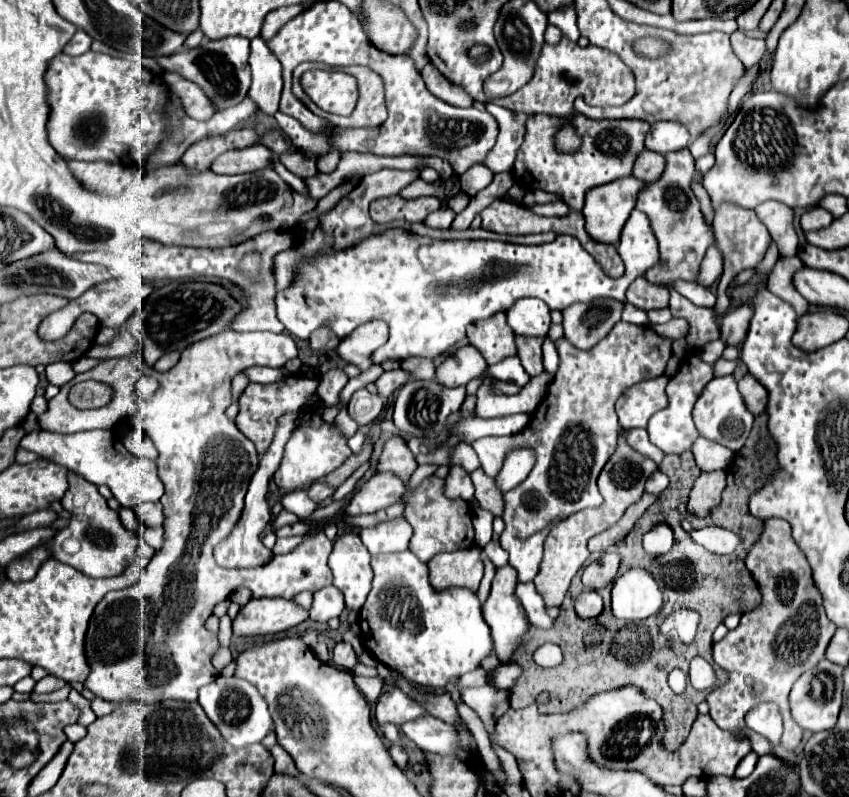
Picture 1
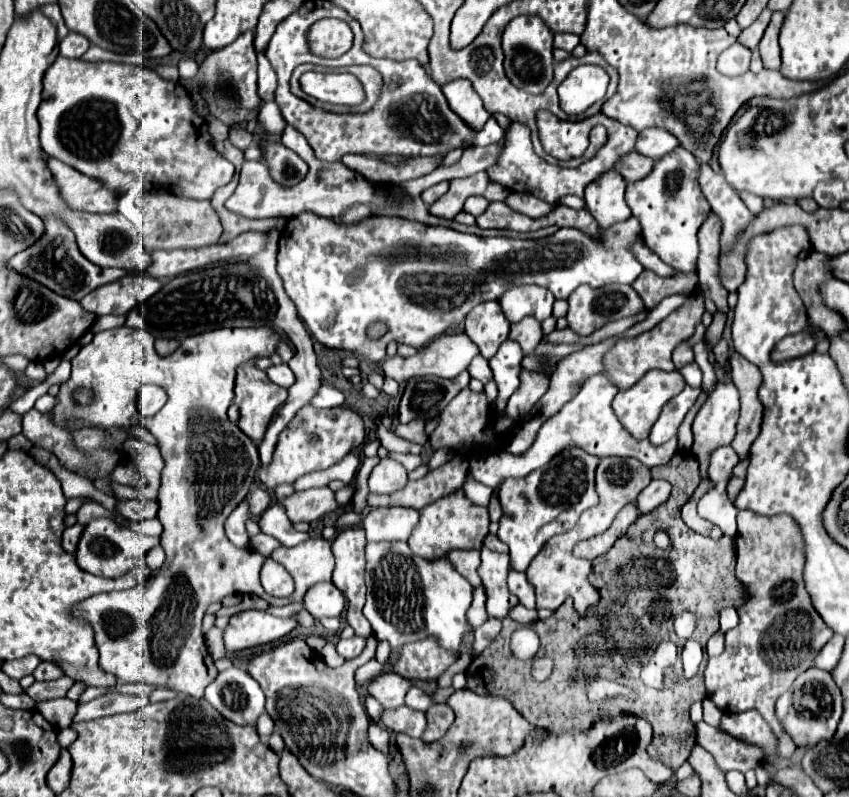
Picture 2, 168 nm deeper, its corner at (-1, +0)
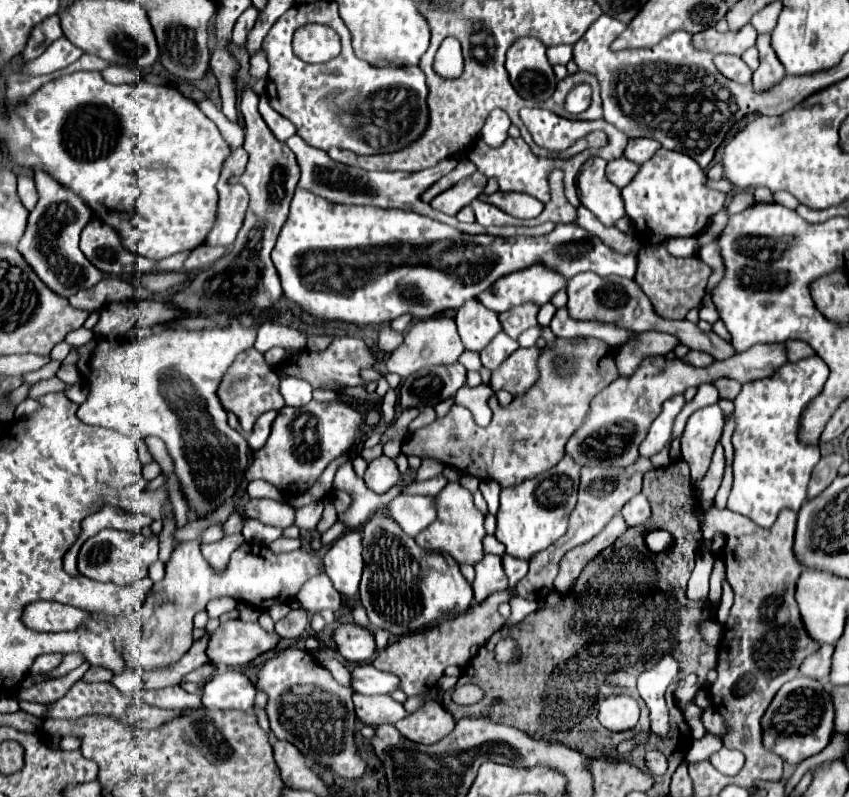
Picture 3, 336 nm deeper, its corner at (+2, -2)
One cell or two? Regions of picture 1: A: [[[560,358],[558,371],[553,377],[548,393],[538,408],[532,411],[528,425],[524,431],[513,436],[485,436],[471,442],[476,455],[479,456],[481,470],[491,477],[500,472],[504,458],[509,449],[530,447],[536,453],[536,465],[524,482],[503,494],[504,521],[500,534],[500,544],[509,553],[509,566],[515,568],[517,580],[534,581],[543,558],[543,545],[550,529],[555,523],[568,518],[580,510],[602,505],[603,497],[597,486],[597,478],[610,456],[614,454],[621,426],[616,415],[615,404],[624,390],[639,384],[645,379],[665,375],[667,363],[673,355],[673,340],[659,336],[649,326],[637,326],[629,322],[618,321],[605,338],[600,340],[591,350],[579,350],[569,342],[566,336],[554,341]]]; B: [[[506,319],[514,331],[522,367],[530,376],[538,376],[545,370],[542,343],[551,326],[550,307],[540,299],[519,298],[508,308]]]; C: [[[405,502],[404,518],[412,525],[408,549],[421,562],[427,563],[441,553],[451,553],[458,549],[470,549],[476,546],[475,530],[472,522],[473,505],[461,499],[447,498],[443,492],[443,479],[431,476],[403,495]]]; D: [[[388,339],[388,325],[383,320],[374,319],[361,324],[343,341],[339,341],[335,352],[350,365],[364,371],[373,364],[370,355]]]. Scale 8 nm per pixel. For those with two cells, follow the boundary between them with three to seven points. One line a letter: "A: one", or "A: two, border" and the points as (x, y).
A: one
B: two, border (515, 335), (537, 335), (542, 337)
C: one
D: one

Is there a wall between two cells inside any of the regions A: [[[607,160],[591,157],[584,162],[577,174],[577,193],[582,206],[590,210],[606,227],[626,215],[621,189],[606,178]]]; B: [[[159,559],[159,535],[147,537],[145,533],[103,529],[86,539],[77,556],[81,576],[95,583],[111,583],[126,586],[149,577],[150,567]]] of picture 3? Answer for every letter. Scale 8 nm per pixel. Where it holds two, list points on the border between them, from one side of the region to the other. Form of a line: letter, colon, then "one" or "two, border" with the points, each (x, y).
A: one
B: one

